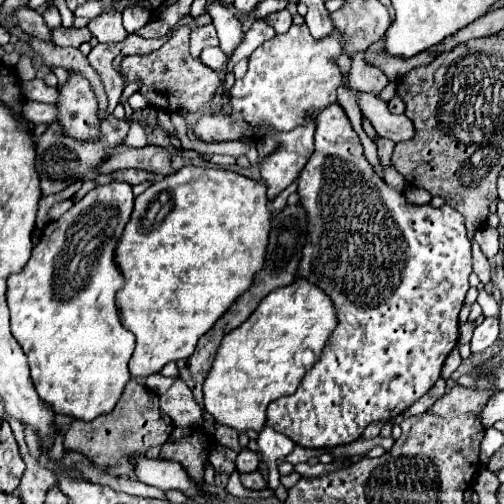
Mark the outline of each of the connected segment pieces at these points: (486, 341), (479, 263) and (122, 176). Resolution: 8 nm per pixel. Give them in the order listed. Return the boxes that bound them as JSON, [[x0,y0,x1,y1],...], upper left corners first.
[[472,318,498,352],[472,240,490,284],[112,170,158,186]]

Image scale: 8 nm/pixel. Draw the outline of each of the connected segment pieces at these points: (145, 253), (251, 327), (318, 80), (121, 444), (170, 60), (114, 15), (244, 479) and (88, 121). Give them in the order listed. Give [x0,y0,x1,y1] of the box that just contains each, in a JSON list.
[[116,166,270,378],[204,280,336,432],[192,24,344,142],[64,380,172,476],[122,26,220,112],[87,12,128,42],[240,470,266,490],[56,72,100,140]]

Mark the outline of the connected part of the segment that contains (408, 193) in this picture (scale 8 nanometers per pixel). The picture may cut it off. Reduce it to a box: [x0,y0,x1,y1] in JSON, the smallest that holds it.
[404,186,432,205]

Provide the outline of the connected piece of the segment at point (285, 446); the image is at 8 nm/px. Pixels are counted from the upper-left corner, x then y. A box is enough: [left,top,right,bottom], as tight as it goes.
[258,426,296,491]

